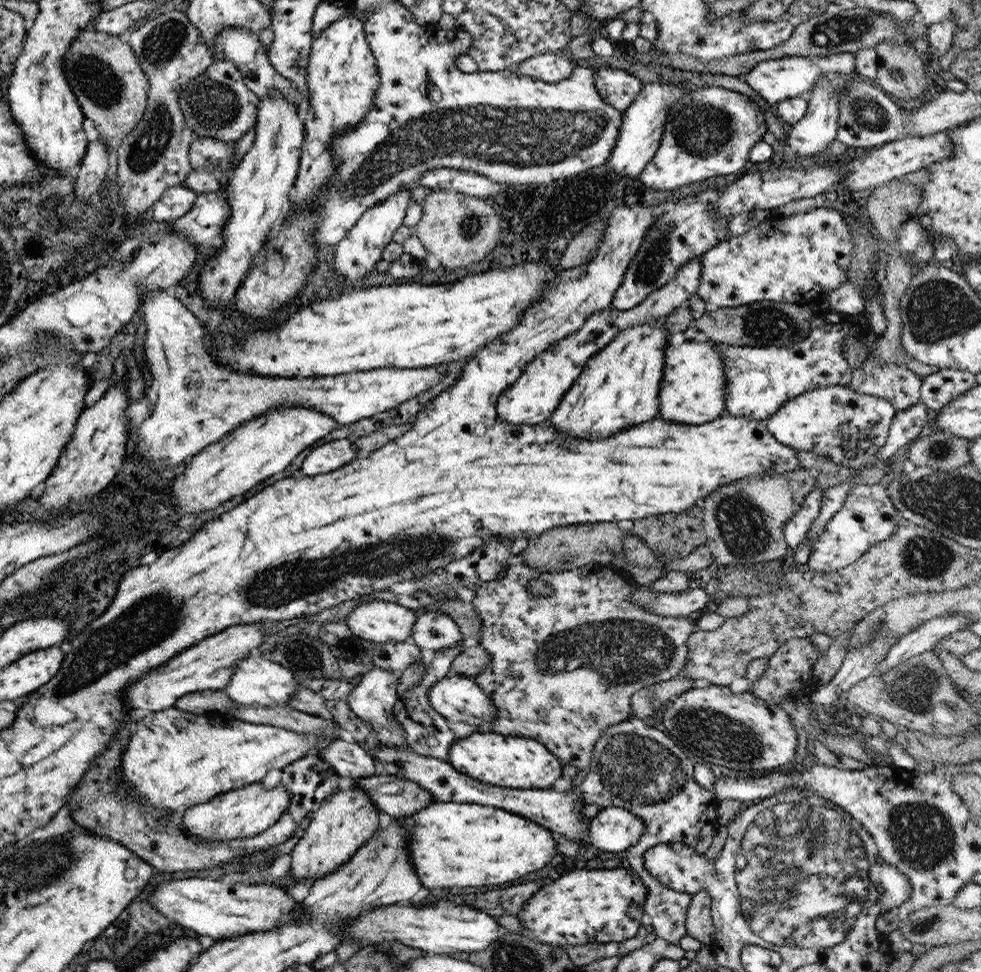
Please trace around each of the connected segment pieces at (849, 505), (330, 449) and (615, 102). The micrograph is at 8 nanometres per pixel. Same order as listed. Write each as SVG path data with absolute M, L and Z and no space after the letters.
M856 484L846 495L840 511L828 521L822 535L811 546L806 569L830 573L858 560L873 544L886 540L894 531L900 514L880 484Z
M334 440L314 449L302 464L301 475L316 476L342 468L358 457L351 440Z
M610 66L595 69L594 84L604 102L622 111L630 106L643 86L637 76Z

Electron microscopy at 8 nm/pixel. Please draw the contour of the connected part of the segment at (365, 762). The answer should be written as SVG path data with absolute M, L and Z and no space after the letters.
M337 738L325 743L318 754L328 761L340 776L363 779L375 774L375 758L366 753L358 743L348 743Z

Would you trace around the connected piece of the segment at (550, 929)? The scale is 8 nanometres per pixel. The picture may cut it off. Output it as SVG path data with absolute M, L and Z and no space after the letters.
M619 867L615 869L576 869L537 890L535 895L532 895L532 898L521 906L516 915L526 930L524 932L541 944L570 948L570 946L589 943L620 943L638 934L642 926L640 918L645 913L646 900L647 888L634 872Z

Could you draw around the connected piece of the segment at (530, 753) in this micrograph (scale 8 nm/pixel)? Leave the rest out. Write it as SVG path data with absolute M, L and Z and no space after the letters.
M475 731L454 741L447 761L454 770L494 786L517 790L544 790L562 776L563 763L538 740L523 736L504 736L498 733Z

